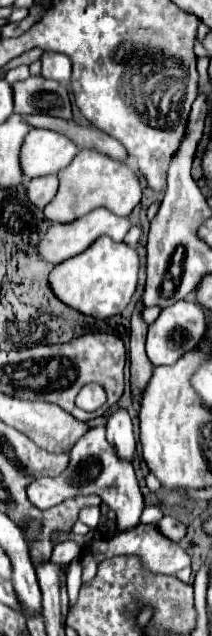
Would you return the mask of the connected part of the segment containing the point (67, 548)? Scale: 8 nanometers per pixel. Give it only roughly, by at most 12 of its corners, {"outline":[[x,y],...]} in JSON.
{"outline":[[75,541],[57,544],[51,560],[68,564],[80,555]]}

